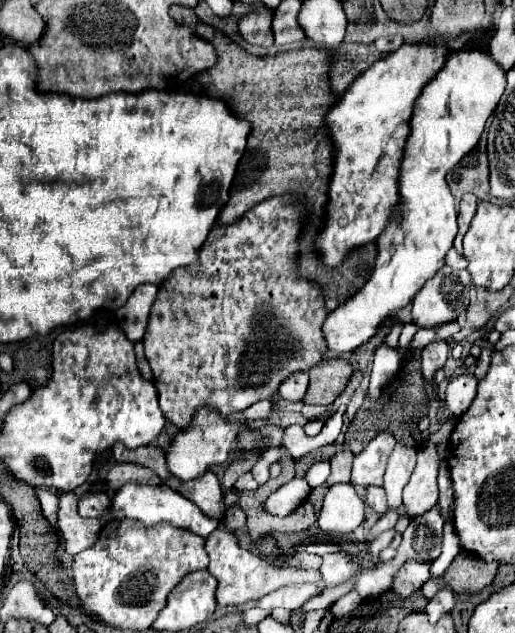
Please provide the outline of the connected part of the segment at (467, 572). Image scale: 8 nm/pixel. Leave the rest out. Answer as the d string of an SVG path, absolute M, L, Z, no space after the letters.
M459 552L441 578L431 578L429 582L425 582L425 586L421 588L421 594L431 600L441 586L449 586L457 594L466 591L481 592L485 586L493 582L497 568L499 568L497 562L485 562L477 556Z

